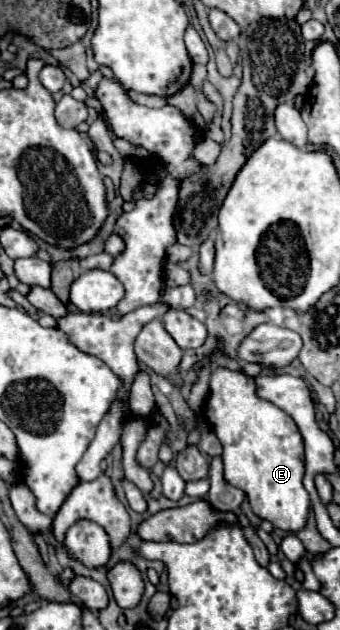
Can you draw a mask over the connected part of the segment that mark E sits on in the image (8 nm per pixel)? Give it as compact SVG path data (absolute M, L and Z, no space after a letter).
M215 367L211 373L205 419L223 445L225 479L239 487L257 517L283 531L299 531L305 525L309 495L303 495L303 437L297 423L275 403L259 399L255 379L227 367Z

